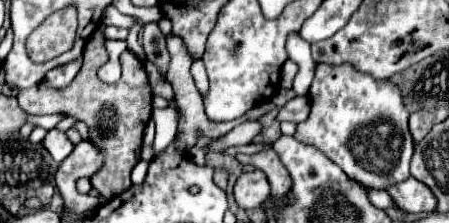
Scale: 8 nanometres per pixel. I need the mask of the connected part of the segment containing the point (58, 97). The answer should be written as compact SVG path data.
M101 24L95 34L85 44L85 54L83 54L83 68L75 76L75 80L63 88L63 90L53 90L45 88L43 84L21 90L17 94L19 106L27 114L61 114L61 116L71 116L75 120L81 120L87 124L89 134L91 134L91 144L97 150L103 150L105 164L101 170L97 170L91 176L91 186L97 190L103 198L113 198L115 194L121 194L131 186L131 168L139 162L141 146L143 146L143 130L147 122L151 120L151 86L147 80L147 72L143 62L133 54L133 52L123 52L121 54L121 66L123 66L123 76L115 84L105 84L97 78L97 68L107 62L107 50L105 50L105 38L103 38L105 24Z

